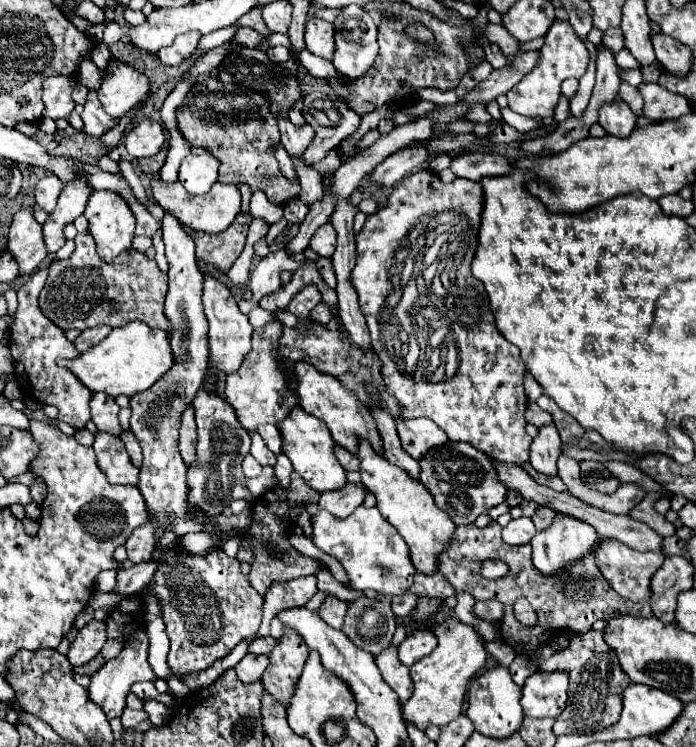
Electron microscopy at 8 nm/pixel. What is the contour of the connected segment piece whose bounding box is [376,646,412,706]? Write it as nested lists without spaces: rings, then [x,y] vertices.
[[[390,646],[382,654],[378,654],[376,666],[380,668],[386,684],[398,694],[400,706],[404,706],[404,702],[412,696],[412,680],[410,680],[410,670],[398,660],[398,650]]]

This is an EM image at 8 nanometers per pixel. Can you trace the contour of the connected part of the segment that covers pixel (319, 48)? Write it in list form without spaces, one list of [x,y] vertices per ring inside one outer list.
[[[310,18],[306,22],[306,48],[320,58],[332,60],[334,54],[334,26],[320,18]]]

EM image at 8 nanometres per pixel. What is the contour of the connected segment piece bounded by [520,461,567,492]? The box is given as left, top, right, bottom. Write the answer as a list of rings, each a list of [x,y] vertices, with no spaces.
[[[526,461],[522,464],[520,464],[532,478],[536,482],[538,482],[541,485],[548,486],[549,488],[552,488],[555,491],[558,492],[564,492],[567,490],[566,485],[562,482],[562,480],[556,475],[556,476],[547,476],[544,474],[541,474],[534,470],[532,466],[529,464],[529,461]]]

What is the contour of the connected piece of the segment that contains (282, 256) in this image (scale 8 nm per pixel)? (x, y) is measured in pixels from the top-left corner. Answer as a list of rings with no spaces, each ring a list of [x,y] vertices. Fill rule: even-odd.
[[[280,248],[276,252],[270,252],[266,258],[262,258],[258,262],[258,266],[252,270],[250,274],[250,290],[254,292],[252,300],[241,300],[238,306],[244,314],[248,314],[264,294],[272,294],[276,292],[282,284],[280,284],[280,272],[282,270],[296,270],[298,266],[302,266],[305,261],[294,262],[290,258],[288,248]],[[260,282],[260,284],[258,284]]]

